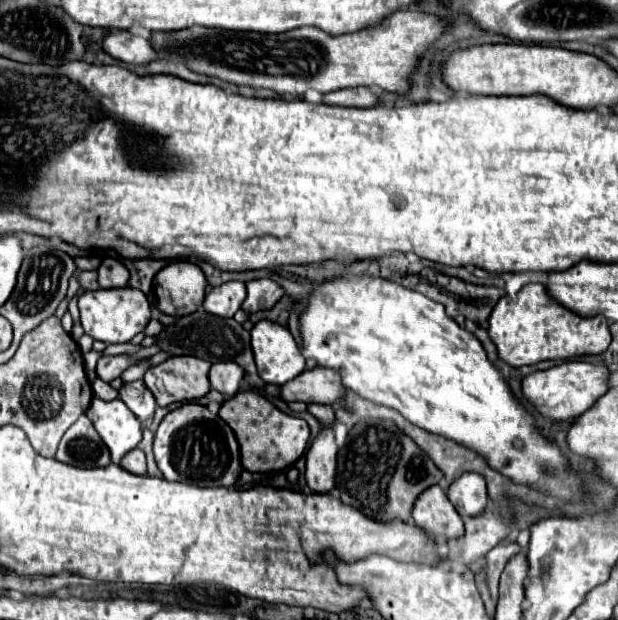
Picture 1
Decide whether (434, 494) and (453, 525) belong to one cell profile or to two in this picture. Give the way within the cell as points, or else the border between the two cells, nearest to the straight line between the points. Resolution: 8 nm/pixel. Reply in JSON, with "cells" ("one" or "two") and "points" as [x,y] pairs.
{"cells":"one","points":[[455,523]]}

